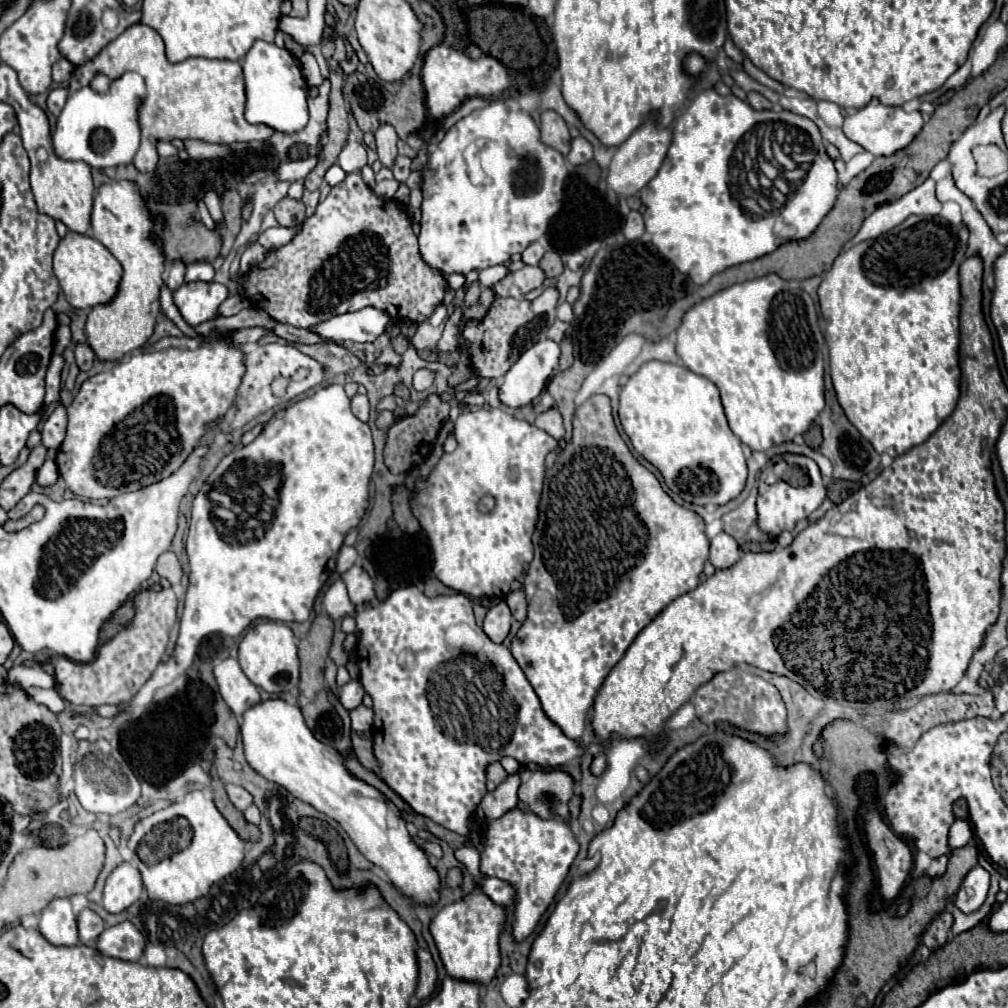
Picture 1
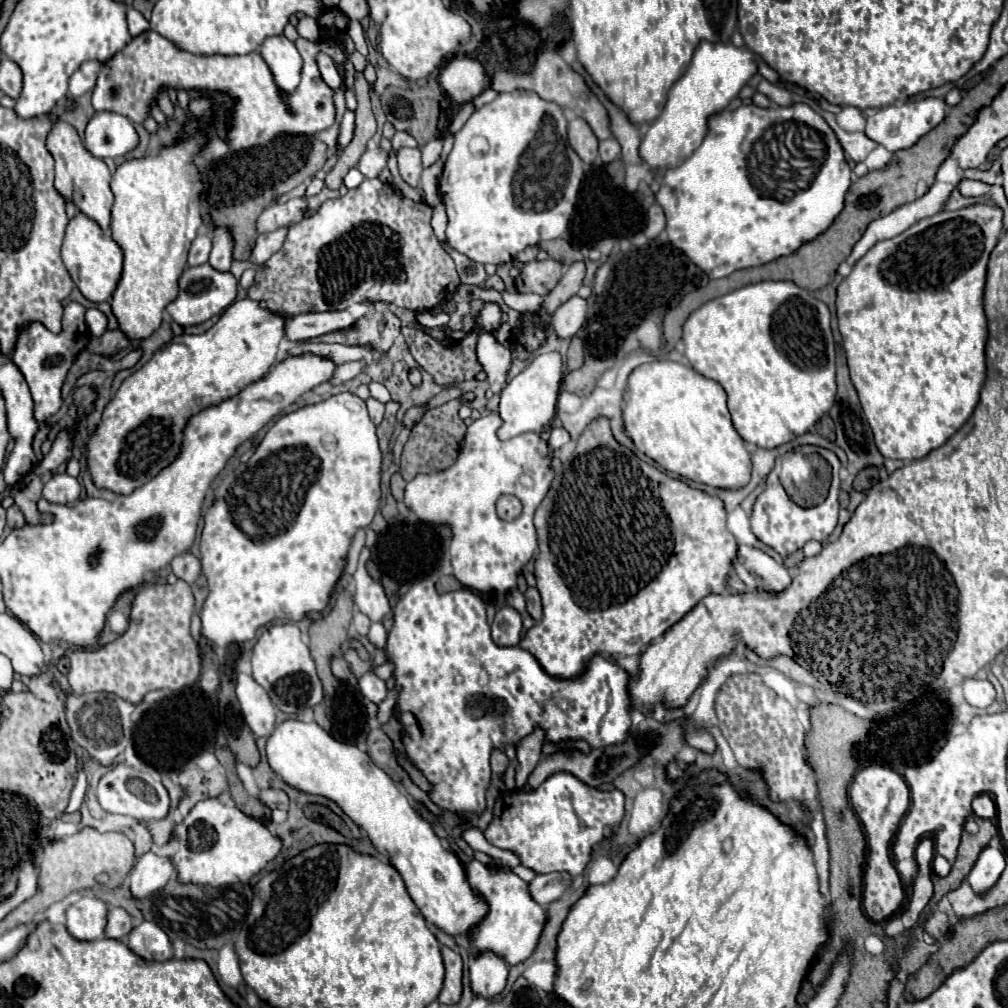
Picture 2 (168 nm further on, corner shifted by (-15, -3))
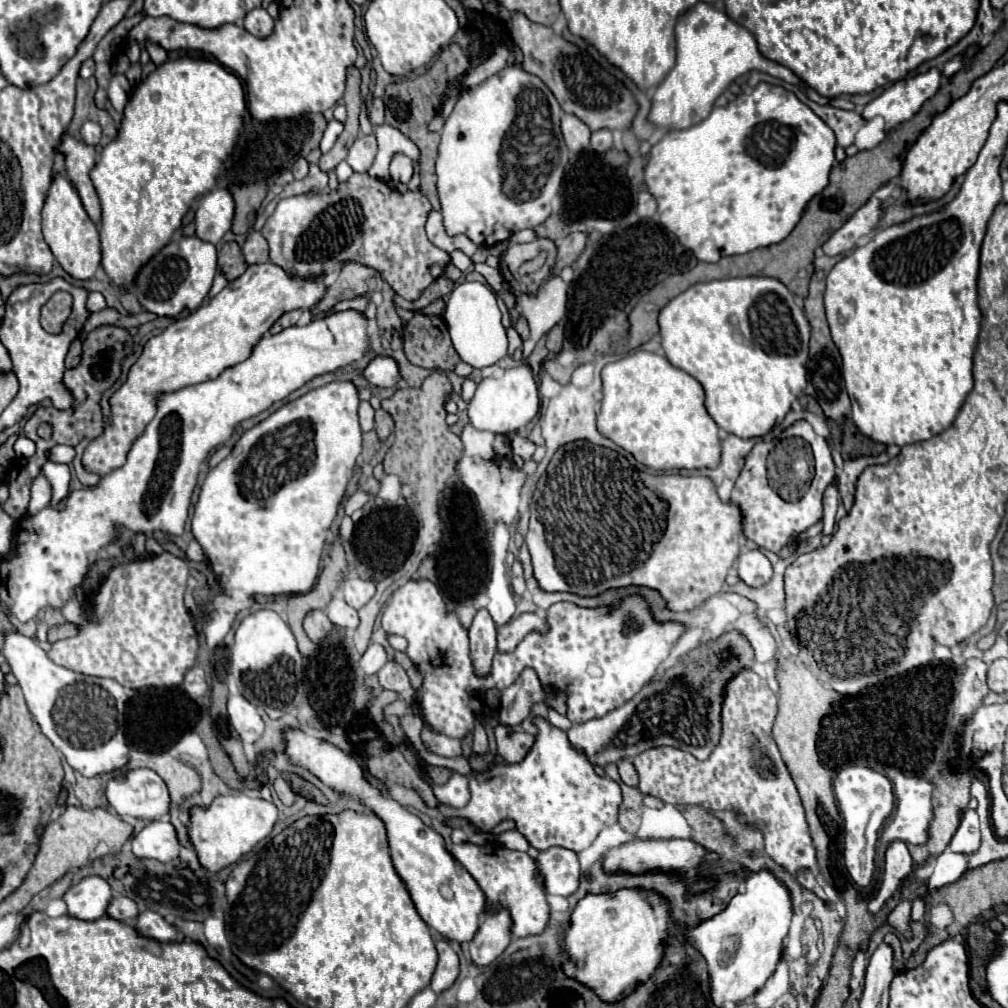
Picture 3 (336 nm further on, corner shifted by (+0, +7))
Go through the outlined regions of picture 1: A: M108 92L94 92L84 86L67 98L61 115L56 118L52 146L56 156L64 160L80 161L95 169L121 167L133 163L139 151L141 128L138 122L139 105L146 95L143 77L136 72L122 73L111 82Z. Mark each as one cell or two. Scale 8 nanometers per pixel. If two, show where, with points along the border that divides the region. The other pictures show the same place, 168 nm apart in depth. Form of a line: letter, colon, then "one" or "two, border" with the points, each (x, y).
A: one

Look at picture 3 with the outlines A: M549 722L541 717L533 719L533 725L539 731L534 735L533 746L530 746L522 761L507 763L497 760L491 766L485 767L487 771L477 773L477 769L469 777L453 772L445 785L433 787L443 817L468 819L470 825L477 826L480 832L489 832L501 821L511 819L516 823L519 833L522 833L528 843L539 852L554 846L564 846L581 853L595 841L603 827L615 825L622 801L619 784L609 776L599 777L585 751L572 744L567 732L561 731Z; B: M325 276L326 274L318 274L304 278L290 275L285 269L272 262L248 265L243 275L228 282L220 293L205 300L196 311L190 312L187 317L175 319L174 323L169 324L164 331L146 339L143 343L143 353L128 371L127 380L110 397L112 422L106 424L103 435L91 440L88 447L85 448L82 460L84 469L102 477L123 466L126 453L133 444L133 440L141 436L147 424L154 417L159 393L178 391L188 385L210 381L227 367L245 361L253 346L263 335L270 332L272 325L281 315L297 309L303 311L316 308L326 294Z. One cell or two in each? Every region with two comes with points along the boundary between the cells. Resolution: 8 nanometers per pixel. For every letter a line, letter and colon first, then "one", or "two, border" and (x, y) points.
A: two, border (468, 777), (470, 796), (463, 806), (456, 807), (446, 803), (440, 804)
B: one

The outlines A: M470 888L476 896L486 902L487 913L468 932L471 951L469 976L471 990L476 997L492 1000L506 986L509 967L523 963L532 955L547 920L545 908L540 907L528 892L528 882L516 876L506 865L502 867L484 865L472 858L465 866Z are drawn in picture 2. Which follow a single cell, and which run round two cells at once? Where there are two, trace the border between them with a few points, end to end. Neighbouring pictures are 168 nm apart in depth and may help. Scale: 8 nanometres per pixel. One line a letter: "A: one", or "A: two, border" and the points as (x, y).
A: two, border (472, 959), (482, 952), (490, 951), (499, 956), (509, 966)

